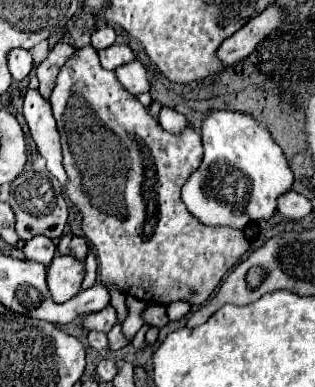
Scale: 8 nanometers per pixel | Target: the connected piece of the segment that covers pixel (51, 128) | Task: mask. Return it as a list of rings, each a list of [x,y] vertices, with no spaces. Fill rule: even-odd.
[[[27,90],[23,116],[29,124],[31,138],[37,146],[37,152],[47,160],[47,170],[59,180],[61,186],[65,186],[69,178],[63,168],[61,136],[57,132],[57,124],[51,114],[51,104],[45,98],[41,98],[37,90]]]

